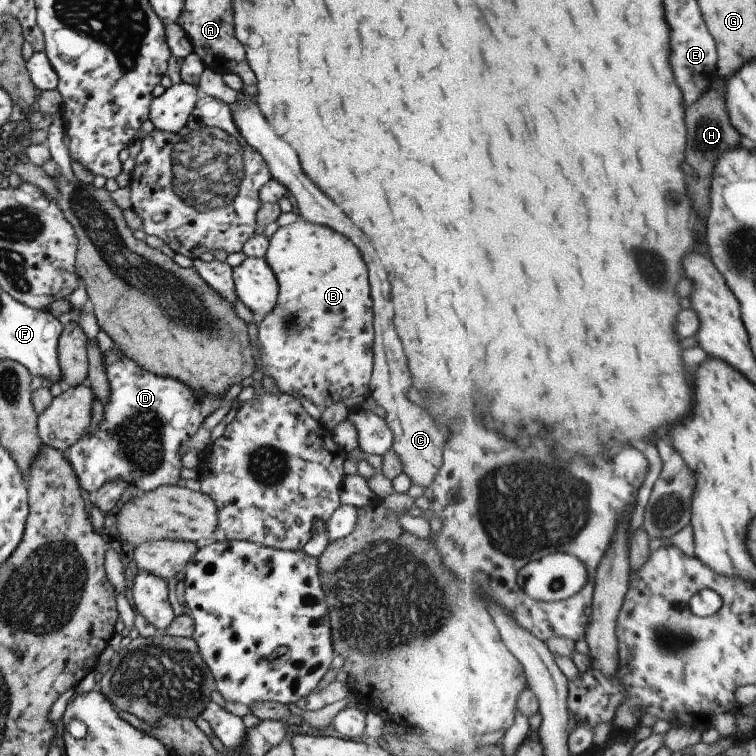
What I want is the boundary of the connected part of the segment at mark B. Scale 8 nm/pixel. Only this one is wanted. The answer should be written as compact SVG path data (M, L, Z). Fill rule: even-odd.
M298 218L273 232L264 259L277 280L278 295L273 310L260 319L256 328L256 376L269 376L279 392L297 392L322 409L335 402L341 402L347 412L359 409L369 394L374 337L371 294L359 250L328 226Z

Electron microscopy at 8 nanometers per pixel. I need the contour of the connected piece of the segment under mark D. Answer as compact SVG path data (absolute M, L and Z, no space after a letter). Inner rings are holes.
M112 349L103 354L102 365L109 384L109 400L103 406L101 422L99 426L88 430L73 446L69 446L65 452L62 452L67 464L75 472L81 490L92 493L105 482L113 482L113 480L123 480L127 486L137 488L140 493L155 490L161 485L176 485L182 468L179 448L183 446L183 442L191 438L210 412L214 412L219 407L223 394L221 396L203 394L197 398L193 390L183 382L169 376L145 375L131 358L121 356L119 352Z

